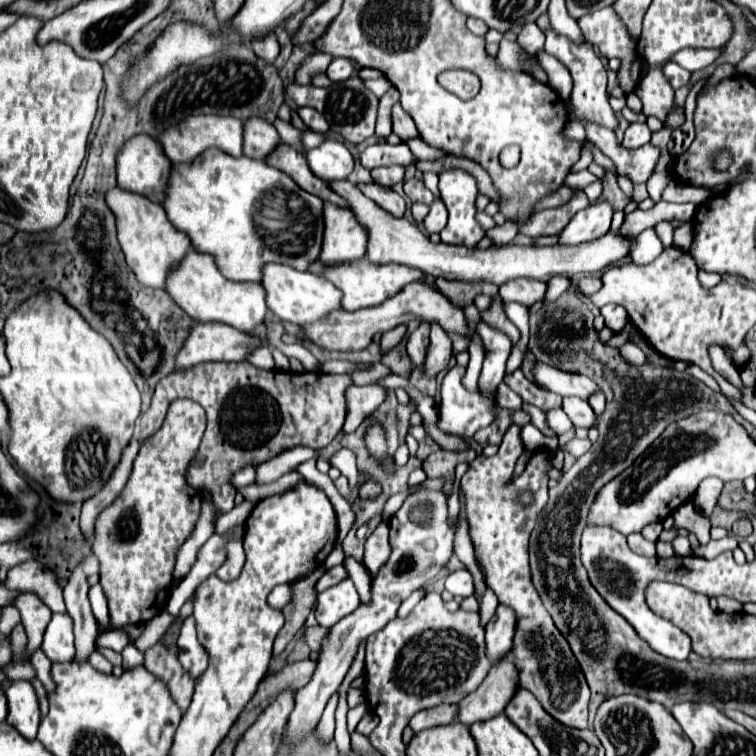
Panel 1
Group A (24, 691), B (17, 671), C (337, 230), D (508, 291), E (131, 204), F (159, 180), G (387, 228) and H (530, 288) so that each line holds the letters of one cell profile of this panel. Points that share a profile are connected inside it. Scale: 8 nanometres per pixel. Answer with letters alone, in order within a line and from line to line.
A
B
C
D H
E
F
G

